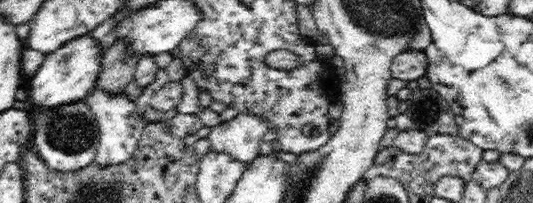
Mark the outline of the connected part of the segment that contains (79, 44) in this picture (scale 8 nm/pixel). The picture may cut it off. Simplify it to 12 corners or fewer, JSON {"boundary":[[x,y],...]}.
{"boundary":[[91,34],[45,54],[34,109],[85,100],[102,62]]}

